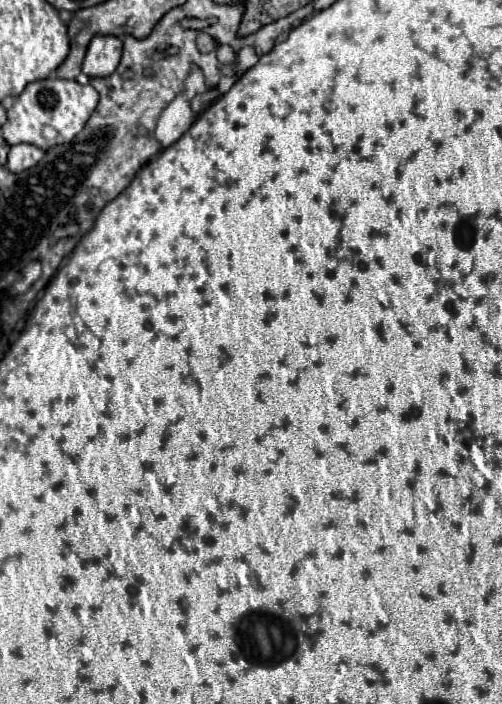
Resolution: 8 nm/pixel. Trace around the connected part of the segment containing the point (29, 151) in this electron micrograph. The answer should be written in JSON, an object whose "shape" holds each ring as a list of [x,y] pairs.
{"shape":[[[16,144],[10,148],[6,168],[10,172],[22,172],[22,170],[36,166],[42,156],[44,156],[44,152],[32,144]]]}

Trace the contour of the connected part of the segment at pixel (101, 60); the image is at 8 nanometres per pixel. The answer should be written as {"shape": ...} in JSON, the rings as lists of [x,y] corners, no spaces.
{"shape":[[[94,36],[84,64],[82,64],[82,72],[90,78],[104,78],[110,76],[118,64],[120,64],[120,56],[122,56],[122,40],[116,36]]]}

